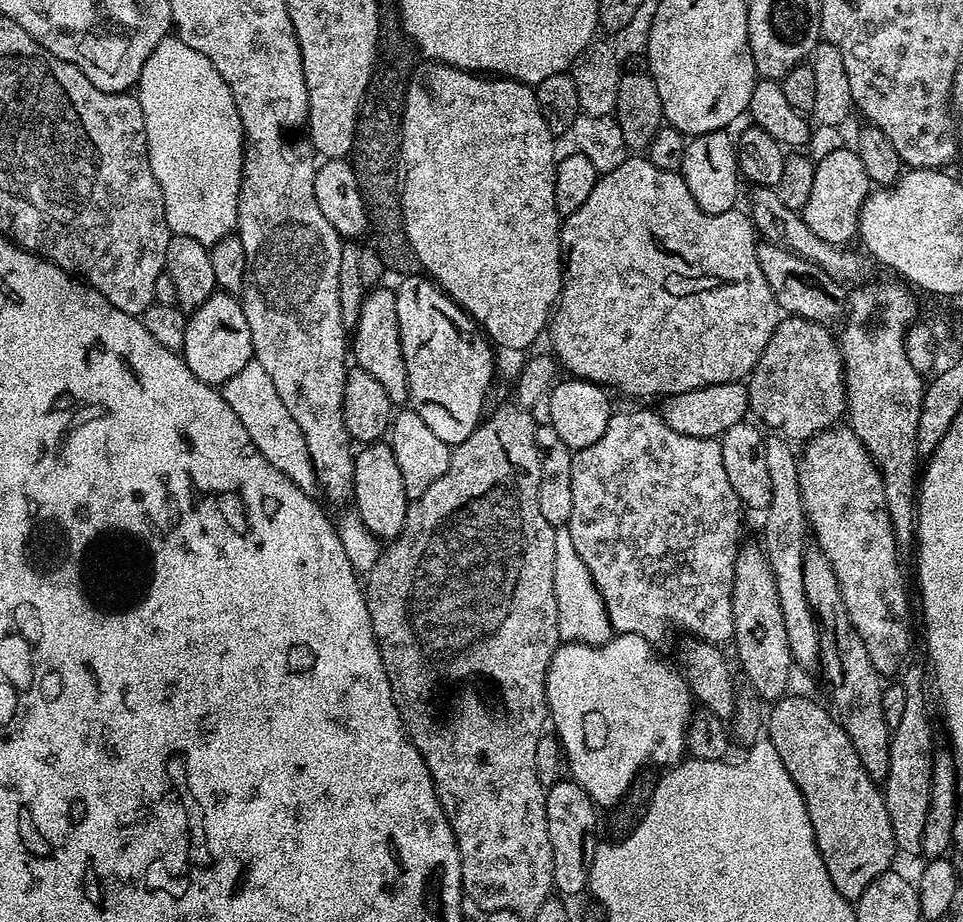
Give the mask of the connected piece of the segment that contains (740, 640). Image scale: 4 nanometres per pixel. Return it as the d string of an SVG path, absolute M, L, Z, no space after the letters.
M744 542L740 545L740 553L736 556L732 605L734 606L734 645L736 644L736 656L740 659L739 671L750 678L760 699L764 702L775 702L789 691L788 679L792 676L794 661L786 638L786 621L782 618L782 606L778 602L778 586L774 582L774 570L759 543Z

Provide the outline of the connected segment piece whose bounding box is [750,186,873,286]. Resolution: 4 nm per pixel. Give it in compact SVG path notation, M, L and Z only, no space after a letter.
M756 186L751 191L750 215L752 223L756 225L757 233L767 243L782 246L818 266L822 266L822 270L826 270L826 274L830 274L830 278L839 280L841 285L860 286L869 279L868 275L871 274L873 265L859 251L857 251L858 253L851 252L851 247L822 242L822 238L818 238L818 234L814 234L814 230L810 230L810 226L806 226L803 215L797 209L795 212L790 205L784 204L784 200L779 196L779 191L776 188Z

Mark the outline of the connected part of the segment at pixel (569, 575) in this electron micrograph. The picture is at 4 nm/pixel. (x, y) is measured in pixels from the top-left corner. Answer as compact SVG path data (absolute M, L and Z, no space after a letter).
M567 527L557 528L554 538L554 594L558 598L558 626L564 642L578 644L604 644L614 633L612 623L606 614L606 606L586 562L574 550Z

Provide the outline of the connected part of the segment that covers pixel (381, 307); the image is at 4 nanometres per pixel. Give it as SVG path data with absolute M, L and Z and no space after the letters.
M377 286L365 295L358 322L350 336L350 352L358 367L366 370L366 374L370 374L370 378L374 378L382 385L382 390L386 390L392 405L404 406L408 404L408 379L400 345L398 302L395 291L391 287L384 287Z

